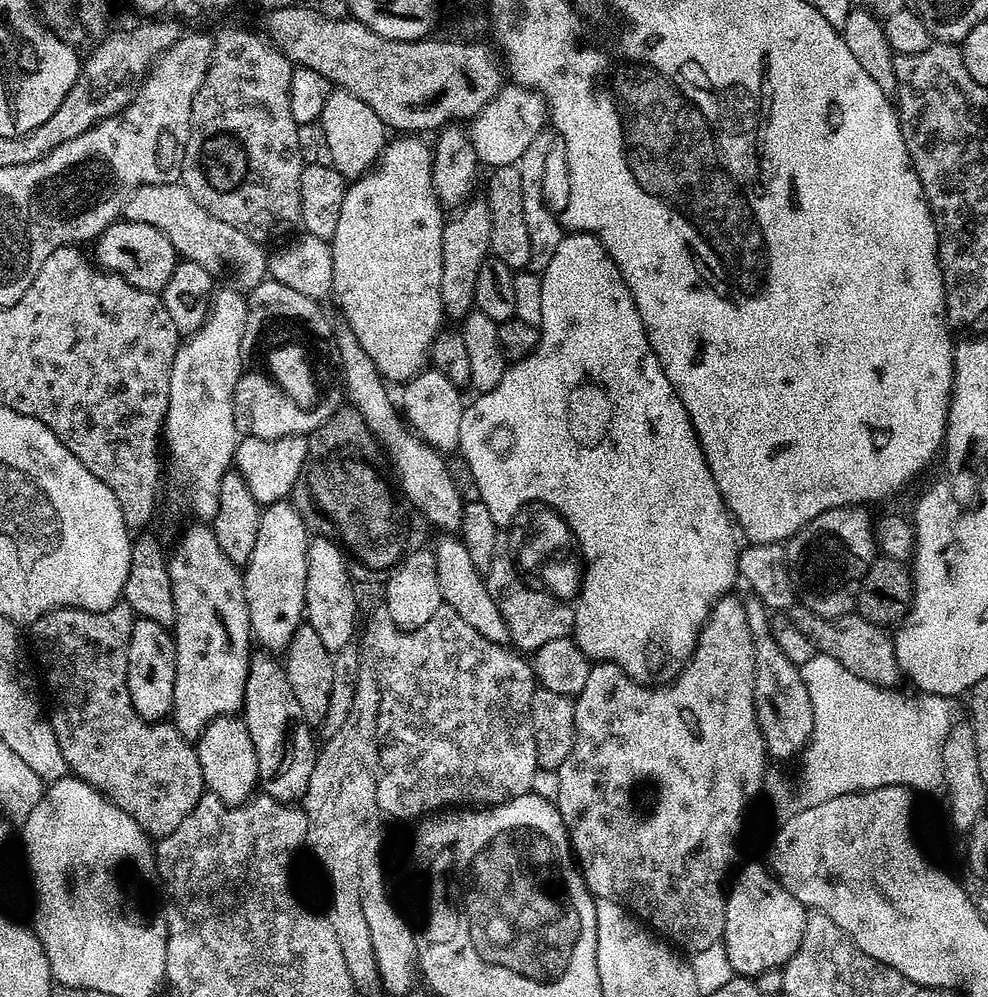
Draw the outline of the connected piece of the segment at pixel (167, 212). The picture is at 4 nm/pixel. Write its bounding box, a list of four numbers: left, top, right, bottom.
[122,183,269,290]

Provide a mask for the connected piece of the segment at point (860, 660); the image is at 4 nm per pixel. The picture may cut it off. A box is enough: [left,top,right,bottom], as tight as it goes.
[788,604,902,688]

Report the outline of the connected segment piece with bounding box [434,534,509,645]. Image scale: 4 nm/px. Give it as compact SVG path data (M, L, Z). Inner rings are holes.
M444 534L439 537L441 540L434 545L436 553L436 569L438 570L438 586L440 587L440 599L447 607L458 610L478 634L495 644L507 645L509 643L506 622L502 622L502 614L498 614L498 606L488 593L488 585L485 577L474 566L470 559L466 546L455 535Z

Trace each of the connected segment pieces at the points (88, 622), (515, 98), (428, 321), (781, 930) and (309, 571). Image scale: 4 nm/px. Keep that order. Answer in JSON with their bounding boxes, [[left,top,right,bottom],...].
[[30,602,206,838],[467,82,549,169],[330,134,446,382],[722,863,804,978],[304,536,357,654]]

